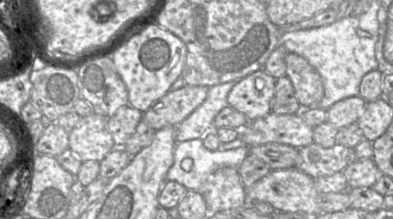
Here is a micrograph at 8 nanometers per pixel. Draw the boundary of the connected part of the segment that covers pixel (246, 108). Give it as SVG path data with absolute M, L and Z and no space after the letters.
M264 69L236 82L227 96L228 105L242 112L249 121L272 112L276 79Z

